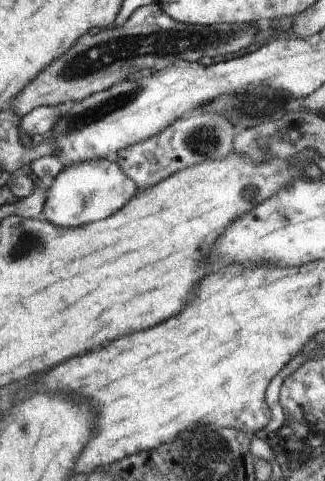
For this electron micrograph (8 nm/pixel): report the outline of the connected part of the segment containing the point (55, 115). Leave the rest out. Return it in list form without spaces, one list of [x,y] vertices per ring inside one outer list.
[[[64,106],[59,107],[37,107],[20,118],[20,132],[35,140],[46,137],[55,126],[55,122],[60,120],[64,111]]]

